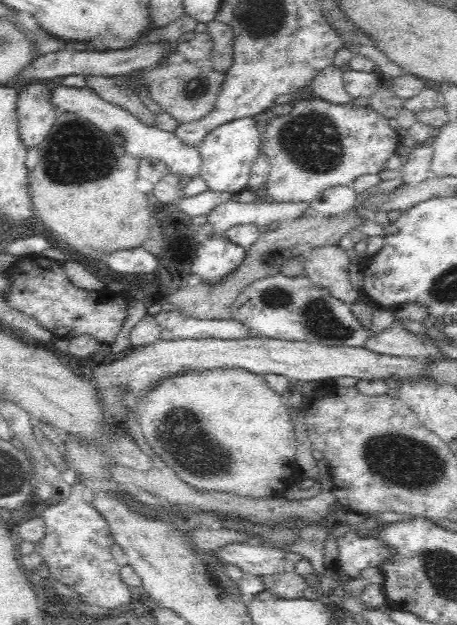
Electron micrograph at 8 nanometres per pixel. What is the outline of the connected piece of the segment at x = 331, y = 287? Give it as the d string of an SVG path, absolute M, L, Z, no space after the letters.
M337 245L320 247L307 254L303 276L350 307L362 295L351 285L350 262L346 251Z

